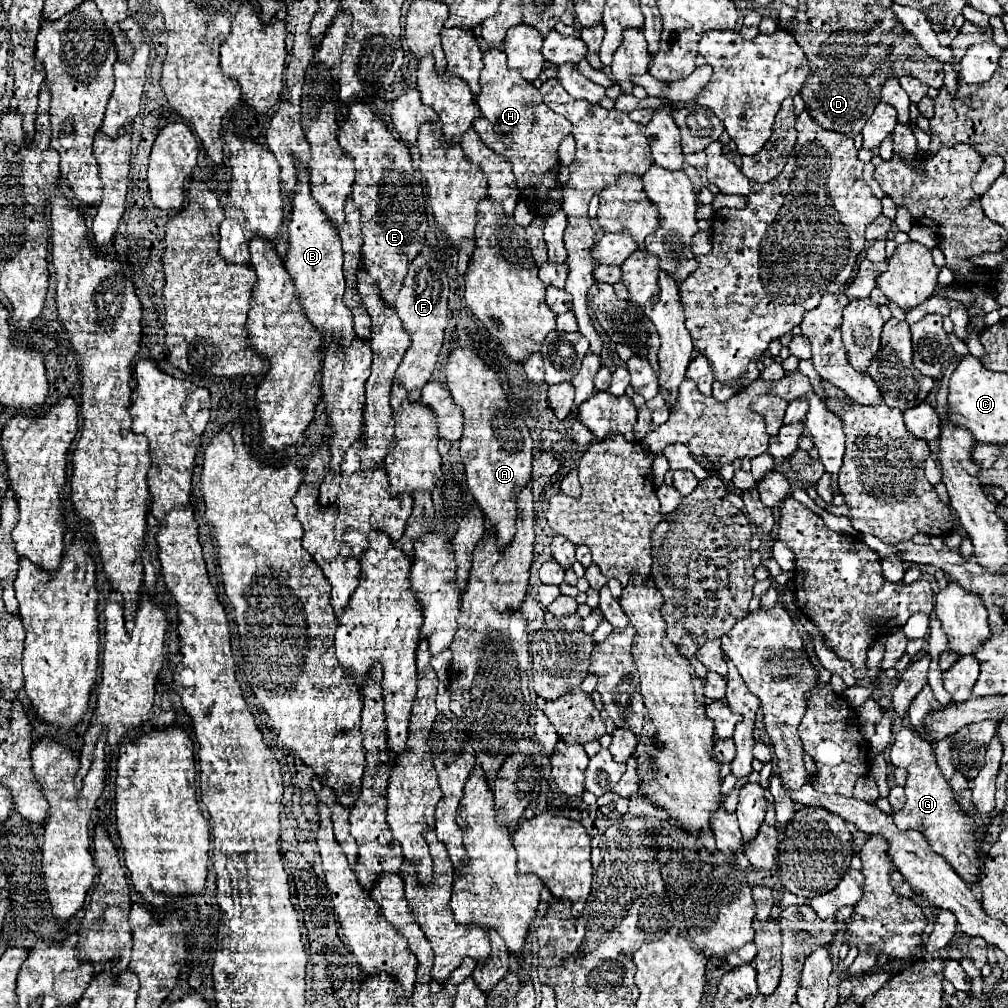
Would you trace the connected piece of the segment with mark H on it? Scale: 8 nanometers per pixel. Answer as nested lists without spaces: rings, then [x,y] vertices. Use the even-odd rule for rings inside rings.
[[[487,49],[483,53],[485,67],[481,71],[481,93],[477,105],[481,117],[473,123],[473,129],[481,141],[495,153],[501,153],[511,165],[521,199],[535,207],[535,215],[543,221],[561,209],[561,201],[549,201],[549,193],[557,189],[559,169],[559,145],[571,133],[571,123],[553,113],[539,89],[525,81],[517,71],[507,69],[505,53],[499,49]],[[541,207],[549,207],[549,213],[541,213]]]

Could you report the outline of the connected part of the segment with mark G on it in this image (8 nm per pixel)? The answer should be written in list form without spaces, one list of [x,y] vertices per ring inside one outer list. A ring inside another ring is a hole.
[[[891,747],[889,759],[895,767],[905,767],[909,771],[907,785],[905,785],[907,801],[905,801],[903,809],[893,815],[895,825],[903,831],[905,829],[921,831],[927,837],[931,849],[935,853],[939,853],[941,857],[945,857],[945,861],[957,873],[961,873],[961,877],[967,883],[977,881],[975,875],[979,871],[979,849],[977,849],[975,831],[979,825],[961,811],[959,803],[955,801],[955,797],[949,789],[949,783],[937,769],[933,749],[893,749]]]

